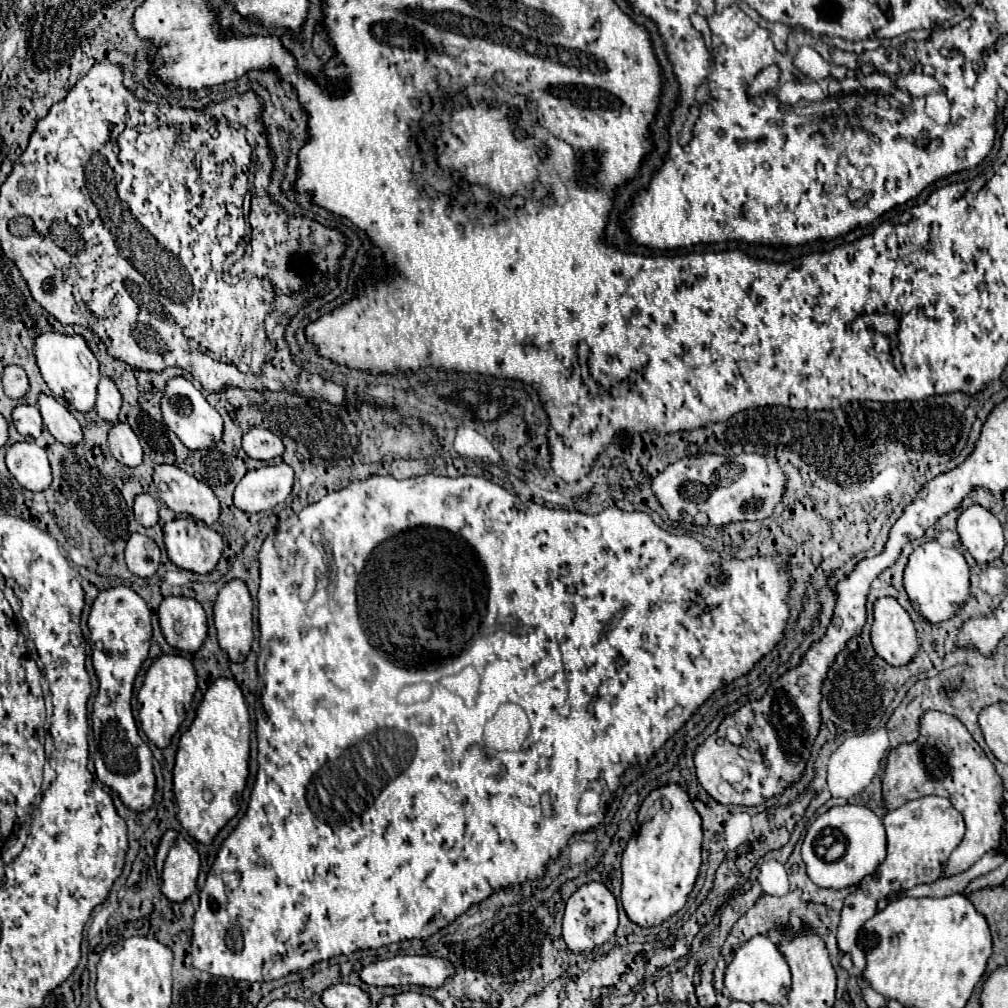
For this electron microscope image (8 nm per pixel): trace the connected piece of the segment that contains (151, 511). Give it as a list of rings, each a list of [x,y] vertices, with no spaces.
[[[141,494],[135,498],[135,520],[149,528],[149,526],[155,526],[159,522],[159,506],[157,506],[157,500],[153,500],[149,494]]]

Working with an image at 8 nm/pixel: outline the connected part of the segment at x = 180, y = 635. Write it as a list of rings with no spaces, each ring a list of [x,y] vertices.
[[[169,596],[161,602],[157,616],[167,644],[189,654],[201,648],[207,636],[207,618],[197,600]]]

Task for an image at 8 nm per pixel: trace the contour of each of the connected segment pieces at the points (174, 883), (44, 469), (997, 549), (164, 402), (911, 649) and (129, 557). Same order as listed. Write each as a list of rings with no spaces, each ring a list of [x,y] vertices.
[[[165,832],[157,848],[155,864],[163,880],[161,892],[171,902],[185,902],[195,892],[201,866],[199,854],[179,832]]]
[[[19,442],[7,450],[7,468],[11,476],[31,492],[51,486],[51,466],[43,448],[35,442]]]
[[[979,504],[969,506],[957,520],[963,546],[977,562],[991,562],[1003,554],[1003,528],[999,520]]]
[[[183,376],[171,378],[167,382],[165,394],[161,398],[161,410],[165,424],[177,434],[177,438],[185,444],[189,450],[201,450],[201,448],[211,448],[217,444],[223,436],[223,418],[219,412],[205,400],[205,396]]]
[[[881,598],[873,608],[875,620],[871,626],[871,640],[877,656],[891,666],[907,666],[919,650],[913,620],[895,598]]]
[[[131,534],[125,548],[125,562],[135,576],[151,578],[159,568],[159,560],[161,560],[159,546],[151,538],[143,534]]]

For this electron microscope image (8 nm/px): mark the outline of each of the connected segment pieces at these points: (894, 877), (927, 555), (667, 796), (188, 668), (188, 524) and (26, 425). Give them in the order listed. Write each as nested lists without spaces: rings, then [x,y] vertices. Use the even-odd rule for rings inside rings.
[[[923,796],[911,802],[905,802],[897,810],[887,812],[883,818],[887,830],[887,860],[877,868],[877,872],[865,878],[857,890],[845,900],[841,912],[841,924],[837,932],[837,942],[841,952],[849,952],[853,956],[853,964],[857,970],[865,968],[865,956],[857,948],[857,932],[859,928],[875,914],[877,902],[891,892],[909,890],[919,884],[931,884],[943,878],[943,868],[949,854],[959,846],[965,834],[965,822],[961,814],[953,808],[947,798],[941,796]]]
[[[933,540],[915,548],[909,556],[903,586],[913,608],[931,624],[941,624],[951,620],[969,598],[969,566],[957,548],[945,548]]]
[[[679,784],[653,790],[637,816],[639,830],[623,852],[621,904],[629,920],[641,928],[663,924],[679,912],[691,894],[701,868],[701,818]]]
[[[159,656],[151,668],[145,674],[143,686],[137,694],[137,710],[139,710],[139,722],[145,736],[157,746],[167,748],[171,744],[171,738],[177,734],[179,726],[183,724],[185,708],[191,706],[193,696],[197,690],[197,676],[193,664],[183,656]]]
[[[177,518],[169,524],[165,524],[163,532],[165,532],[167,556],[171,558],[171,562],[175,566],[189,570],[189,572],[195,572],[195,574],[211,574],[217,568],[219,558],[223,554],[223,540],[215,530],[211,530],[205,524],[197,526],[191,518]]]
[[[19,404],[13,410],[13,420],[15,420],[17,432],[23,434],[23,436],[37,438],[43,432],[43,420],[41,420],[41,414],[39,414],[39,410],[35,406]]]

